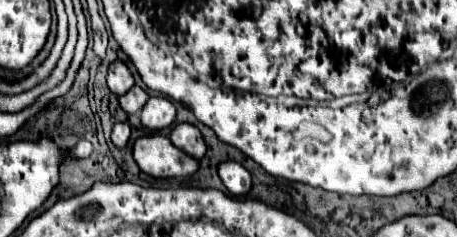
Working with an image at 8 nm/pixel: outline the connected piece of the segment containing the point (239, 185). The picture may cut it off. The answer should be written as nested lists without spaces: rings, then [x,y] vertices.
[[[221,162],[219,176],[233,196],[241,196],[251,188],[251,174],[237,162]]]

